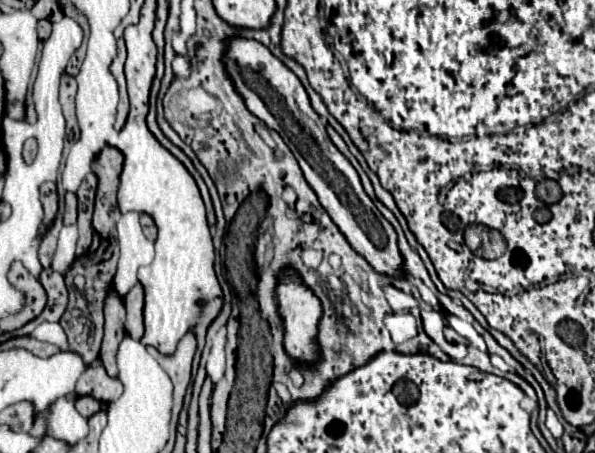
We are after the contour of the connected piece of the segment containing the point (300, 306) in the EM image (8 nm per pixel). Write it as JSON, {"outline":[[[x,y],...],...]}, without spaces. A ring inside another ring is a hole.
{"outline":[[[286,270],[280,278],[278,284],[278,302],[280,302],[280,316],[284,318],[284,346],[286,352],[294,360],[306,360],[306,362],[316,362],[318,360],[318,344],[316,344],[316,332],[318,332],[318,322],[322,316],[322,306],[320,300],[312,294],[310,288],[306,288],[300,280],[300,276],[294,270]]]}

